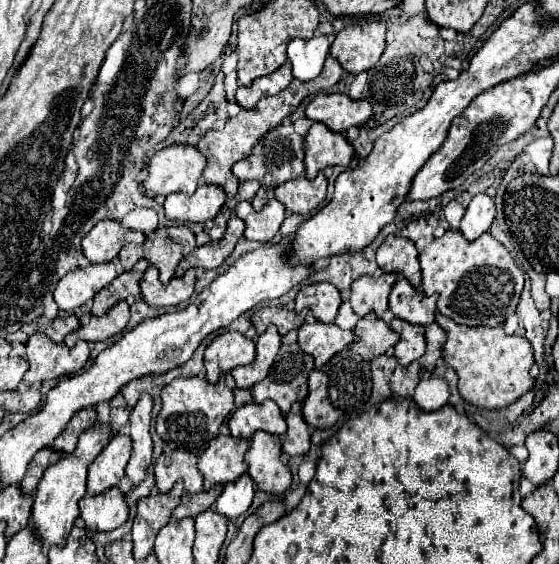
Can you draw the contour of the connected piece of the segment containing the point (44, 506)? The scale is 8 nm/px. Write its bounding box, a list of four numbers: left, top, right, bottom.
[31,423,111,545]

